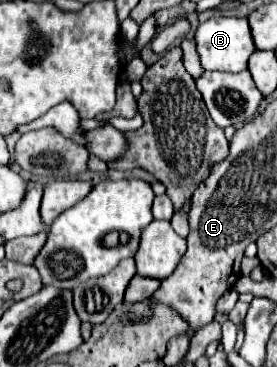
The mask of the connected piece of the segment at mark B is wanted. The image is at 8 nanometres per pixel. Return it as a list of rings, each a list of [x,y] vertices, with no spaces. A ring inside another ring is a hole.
[[[212,17],[204,21],[196,29],[196,45],[198,45],[202,67],[206,71],[228,71],[228,73],[246,71],[248,59],[256,51],[256,45],[252,43],[252,31],[248,27],[248,21],[240,17]]]

